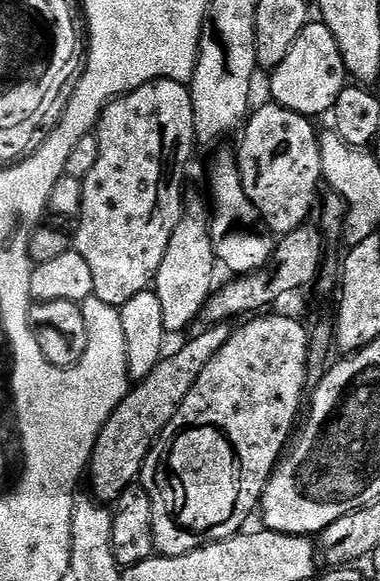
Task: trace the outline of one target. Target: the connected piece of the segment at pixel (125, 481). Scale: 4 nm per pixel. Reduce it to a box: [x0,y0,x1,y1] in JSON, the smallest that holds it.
[89,323,233,504]

